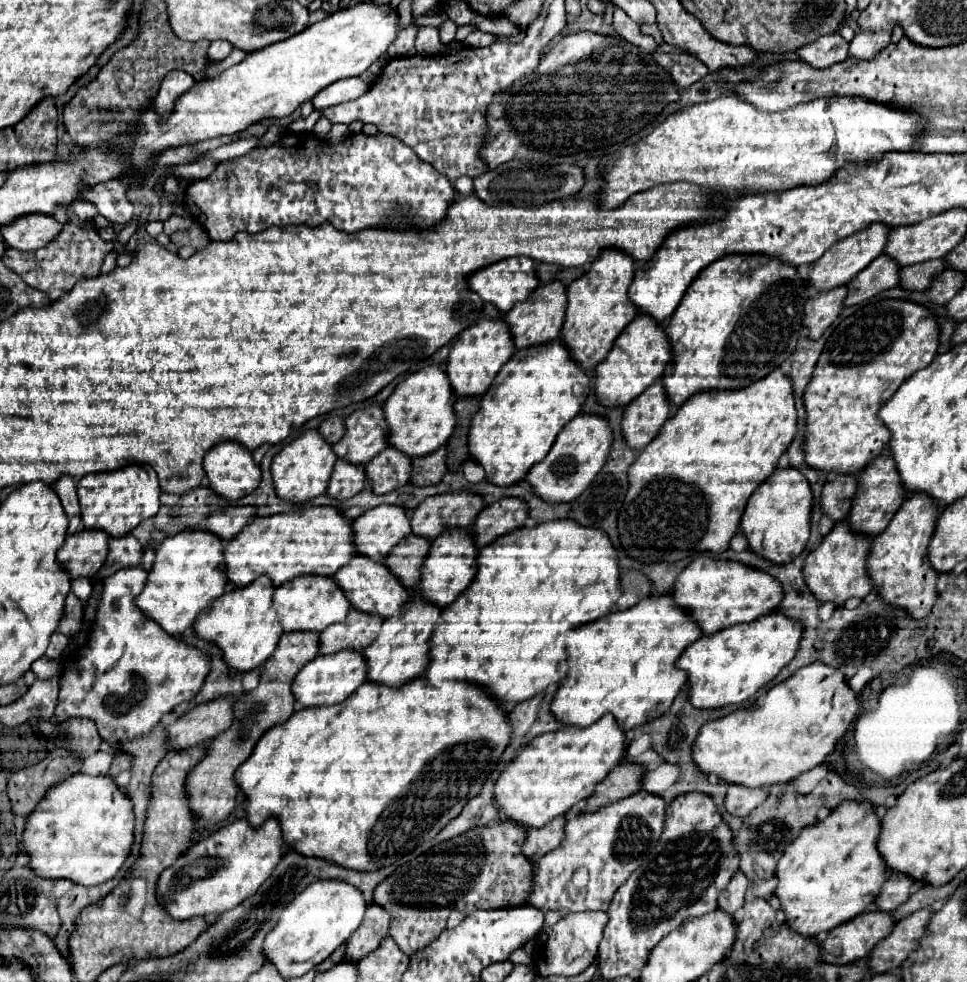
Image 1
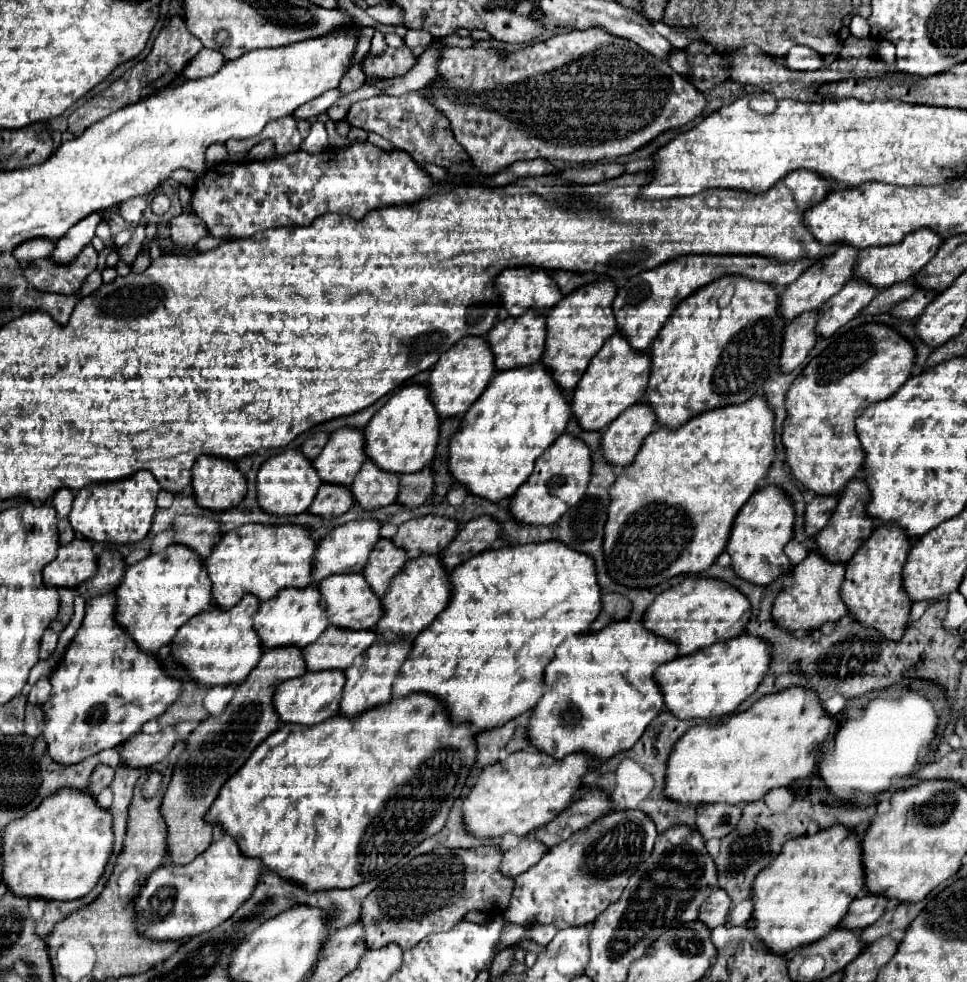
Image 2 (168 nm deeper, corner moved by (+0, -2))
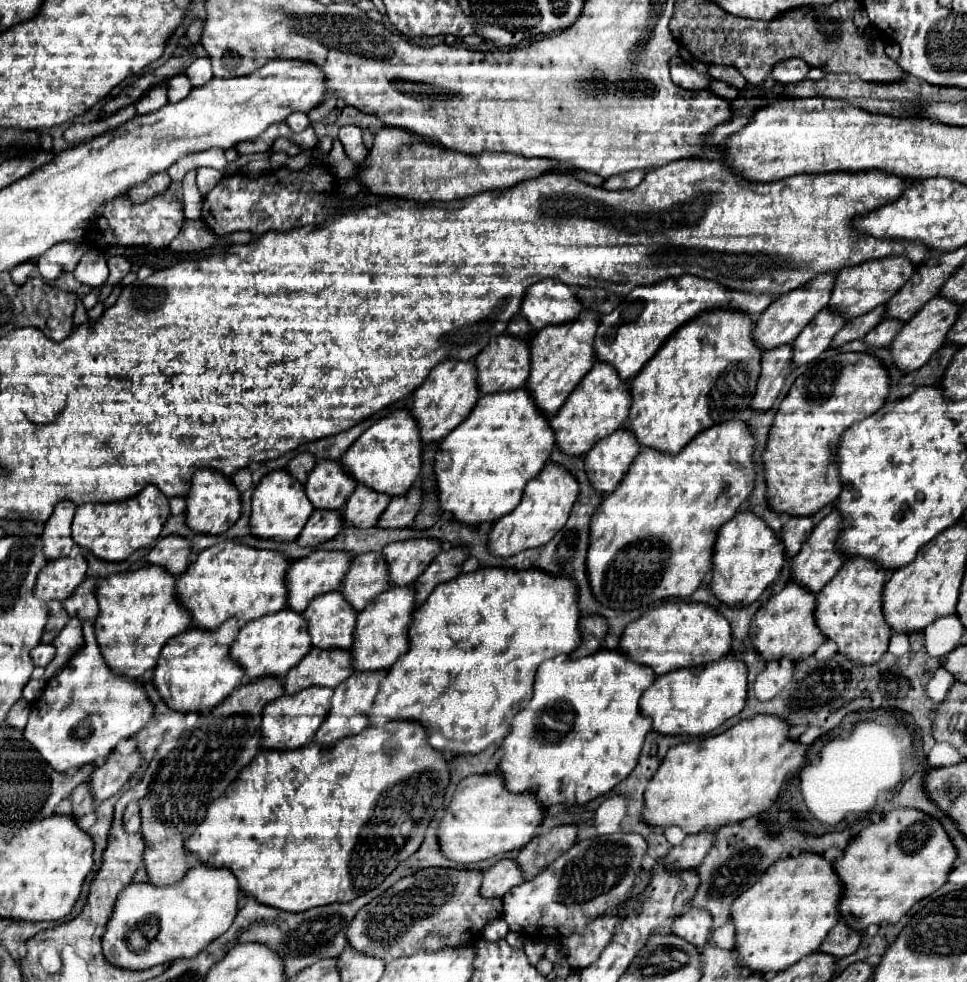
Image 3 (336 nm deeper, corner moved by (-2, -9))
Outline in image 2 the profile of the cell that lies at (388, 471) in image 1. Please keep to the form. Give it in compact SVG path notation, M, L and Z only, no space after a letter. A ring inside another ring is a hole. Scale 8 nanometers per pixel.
M365 462L351 486L357 504L363 510L375 510L389 506L399 494L399 474L391 474L375 466L375 462Z

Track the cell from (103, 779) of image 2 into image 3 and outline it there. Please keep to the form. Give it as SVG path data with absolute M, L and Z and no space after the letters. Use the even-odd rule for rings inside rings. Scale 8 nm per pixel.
M81 783L79 787L75 787L69 799L71 799L71 805L73 805L73 811L71 811L71 817L73 817L73 819L83 817L85 813L93 813L93 809L95 809L95 805L93 805L93 795L89 793L87 783Z

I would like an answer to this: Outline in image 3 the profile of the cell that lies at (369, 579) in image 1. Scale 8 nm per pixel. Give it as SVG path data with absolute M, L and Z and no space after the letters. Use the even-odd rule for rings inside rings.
M339 591L309 601L303 617L307 619L313 647L349 649L349 645L353 645L353 623L357 621L357 613L349 609Z

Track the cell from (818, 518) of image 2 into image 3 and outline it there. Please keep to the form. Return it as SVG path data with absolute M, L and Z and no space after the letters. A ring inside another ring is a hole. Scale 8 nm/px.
M791 517L783 523L783 529L779 533L779 539L785 547L785 557L793 557L797 555L797 549L801 549L805 537L809 537L809 533L813 531L813 523L807 517Z

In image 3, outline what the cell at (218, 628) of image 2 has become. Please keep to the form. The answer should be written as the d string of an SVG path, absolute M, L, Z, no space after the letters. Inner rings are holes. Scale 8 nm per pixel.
M229 619L213 631L189 627L163 647L155 665L153 685L169 709L179 713L207 713L243 683L243 669L233 665L227 655L241 625L237 619Z

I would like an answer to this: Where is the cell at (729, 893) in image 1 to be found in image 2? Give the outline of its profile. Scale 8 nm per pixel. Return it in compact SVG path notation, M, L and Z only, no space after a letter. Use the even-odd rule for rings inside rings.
M715 888L711 892L711 896L707 898L707 902L703 902L703 906L699 908L699 920L707 922L707 926L715 928L727 922L729 918L729 910L731 910L731 898L723 888Z

